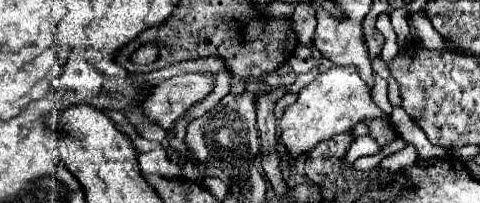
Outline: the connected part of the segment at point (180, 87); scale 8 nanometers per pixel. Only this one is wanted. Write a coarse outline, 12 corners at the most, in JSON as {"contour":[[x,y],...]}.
{"contour":[[217,74],[157,84],[143,112],[167,130],[211,94]]}

